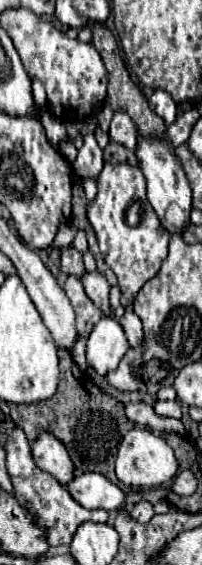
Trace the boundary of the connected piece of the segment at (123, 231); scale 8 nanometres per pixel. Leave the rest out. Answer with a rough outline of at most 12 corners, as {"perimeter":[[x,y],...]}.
{"perimeter":[[104,164],[88,202],[122,306],[166,260],[170,232],[136,166]]}

